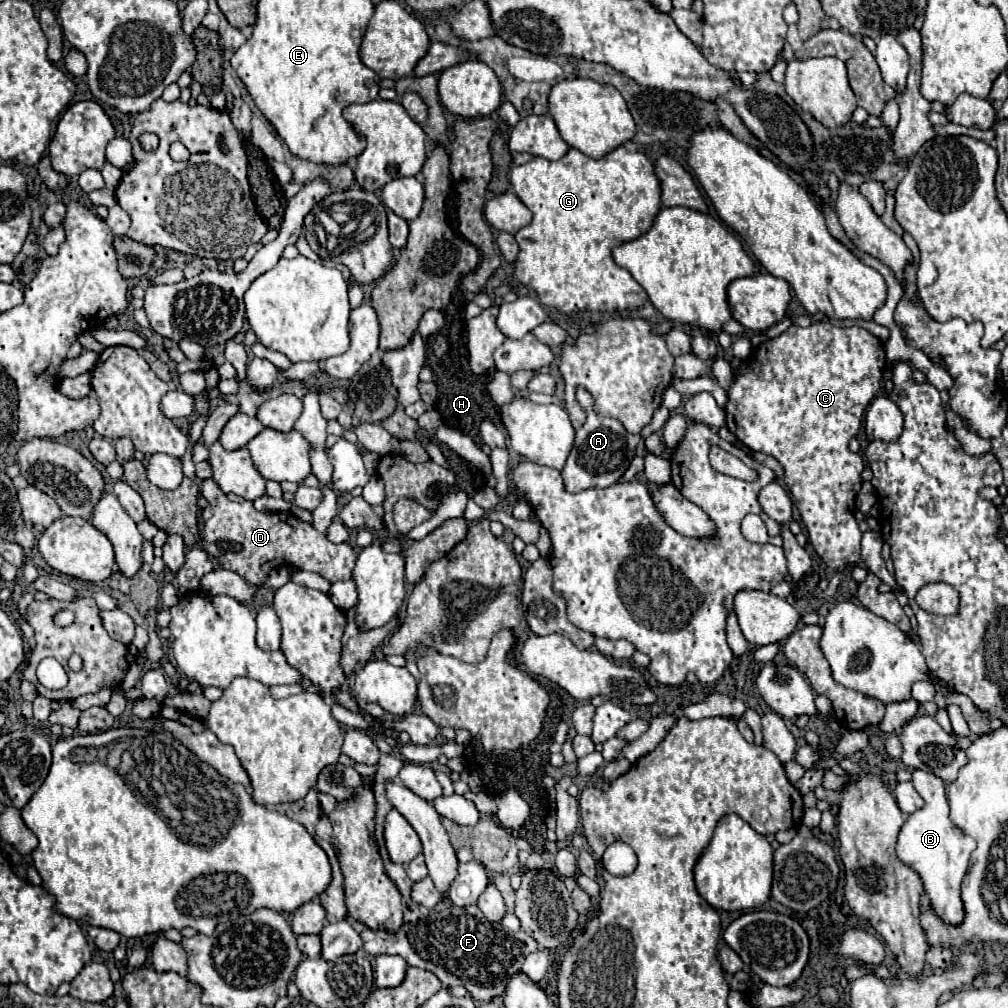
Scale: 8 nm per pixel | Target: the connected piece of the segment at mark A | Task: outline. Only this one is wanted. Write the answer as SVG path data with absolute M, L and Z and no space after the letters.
M582 387L576 388L576 398L580 406L586 411L586 423L576 431L576 439L574 439L574 449L562 469L562 477L564 477L564 485L570 493L580 493L584 489L590 487L610 487L614 483L620 481L620 477L626 473L626 469L630 467L630 461L636 455L636 447L640 445L640 441L644 439L644 433L632 435L624 429L624 425L612 417L600 417L590 409L590 401L594 400L590 393L586 393Z

